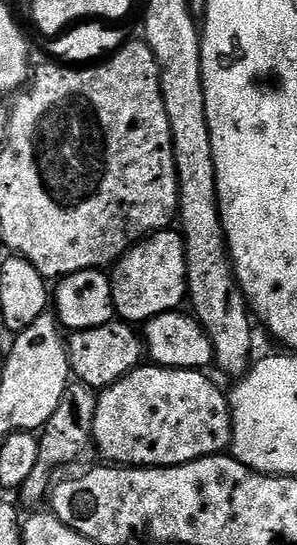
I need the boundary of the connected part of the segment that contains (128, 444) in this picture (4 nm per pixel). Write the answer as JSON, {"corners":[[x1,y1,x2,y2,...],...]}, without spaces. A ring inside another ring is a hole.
{"corners":[[142,365,134,369,130,375,125,375,119,381,115,381,110,387,104,388,97,397,95,425,91,432,92,442,93,439,97,442,97,451,105,458,102,460,122,467,174,467,175,465,183,465,196,459,202,459,208,455,222,454,233,441,233,418,229,412,229,400,226,392,224,390,220,391,205,374,206,372,204,370,177,371,173,367]]}

